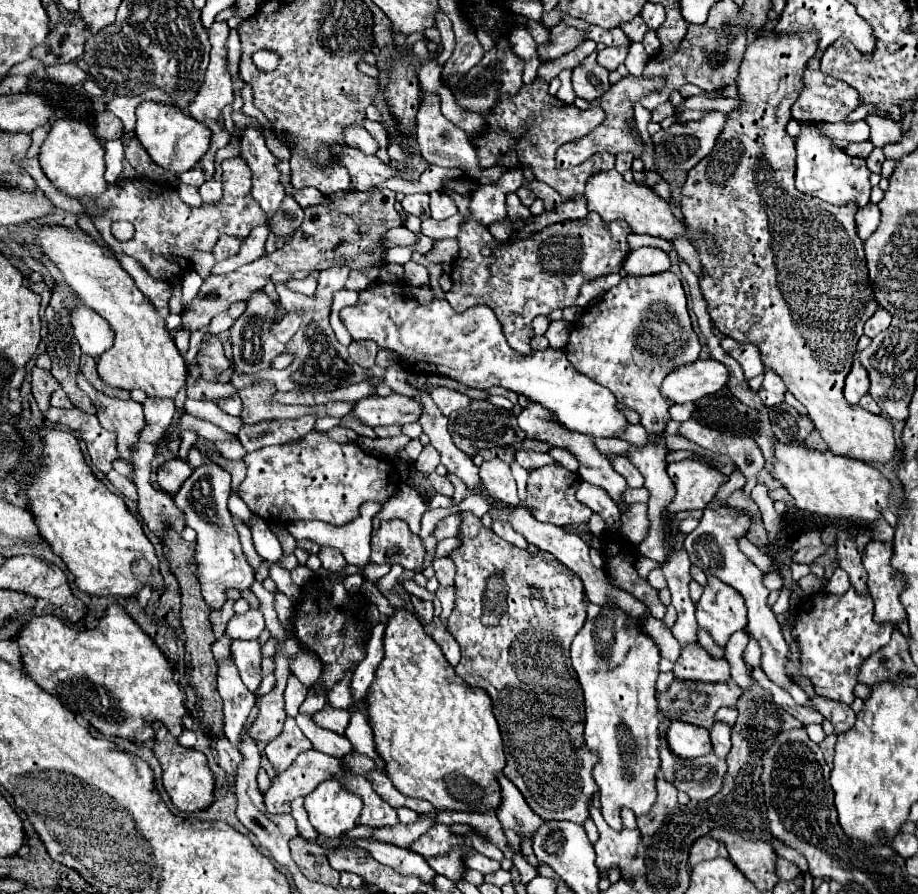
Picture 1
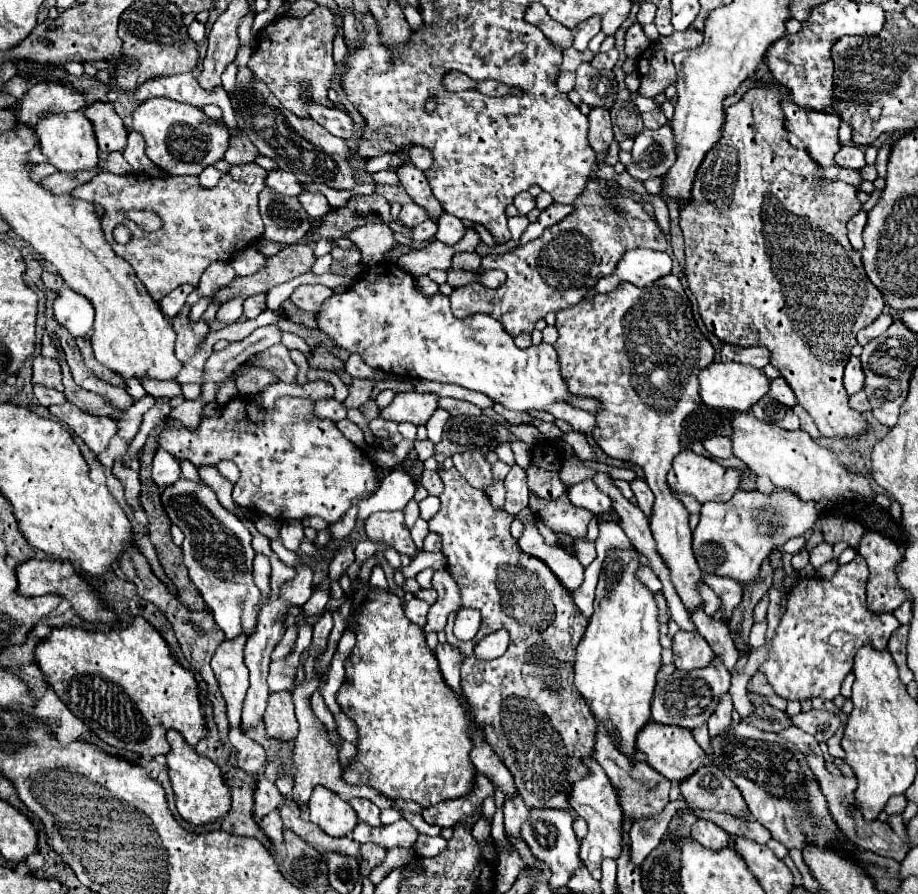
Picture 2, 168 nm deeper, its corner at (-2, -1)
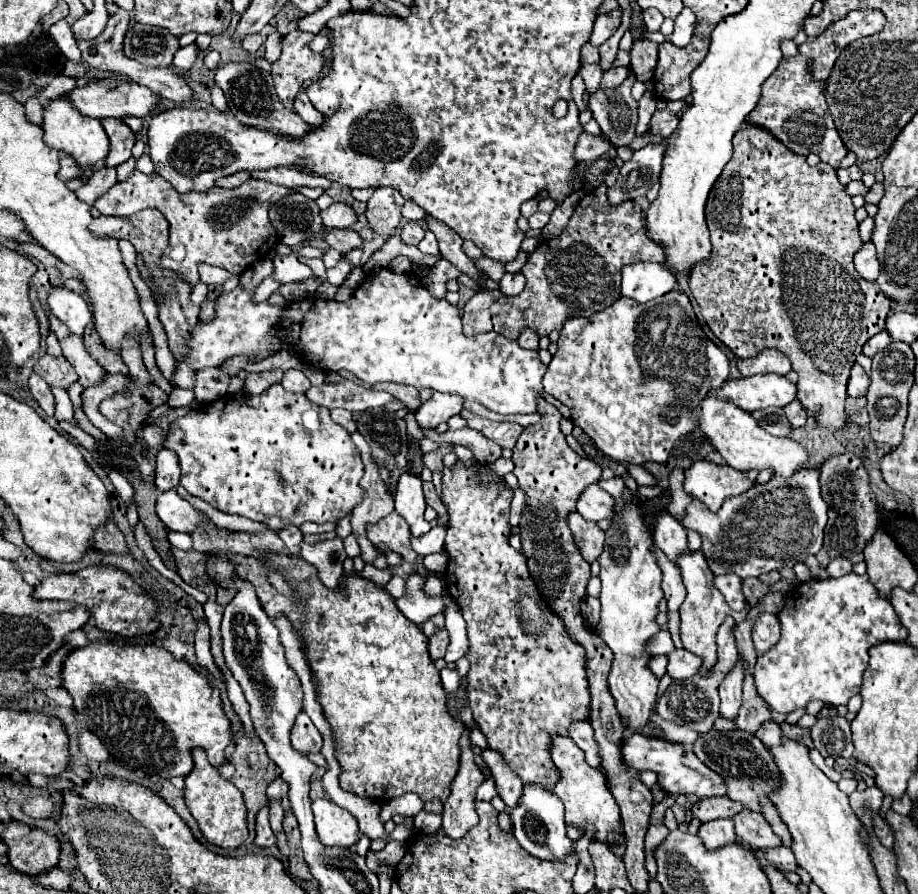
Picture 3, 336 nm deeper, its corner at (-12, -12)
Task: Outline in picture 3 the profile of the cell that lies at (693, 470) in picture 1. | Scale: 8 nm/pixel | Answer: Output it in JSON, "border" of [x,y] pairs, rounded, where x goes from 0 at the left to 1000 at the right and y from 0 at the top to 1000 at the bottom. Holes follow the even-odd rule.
{"border":[[[760,515],[747,526],[745,548],[780,573],[786,564],[786,557],[813,550],[817,544],[821,544],[824,532],[824,526],[806,528],[791,519]]]}

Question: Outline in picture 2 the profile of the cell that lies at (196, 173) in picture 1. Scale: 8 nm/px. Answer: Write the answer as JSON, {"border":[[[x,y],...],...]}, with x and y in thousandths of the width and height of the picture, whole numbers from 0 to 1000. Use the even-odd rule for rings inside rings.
{"border":[[[240,178],[240,180],[235,180],[235,185],[229,185],[229,187],[224,187],[218,196],[216,196],[216,202],[218,202],[218,207],[222,209],[222,211],[231,211],[235,205],[237,205],[237,200],[246,194],[251,189],[251,185],[244,180],[244,178]]]}

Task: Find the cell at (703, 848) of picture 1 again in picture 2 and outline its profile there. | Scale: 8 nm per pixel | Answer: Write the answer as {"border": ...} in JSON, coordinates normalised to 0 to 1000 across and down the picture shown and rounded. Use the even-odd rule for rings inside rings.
{"border":[[[760,918],[754,925],[754,938],[771,950],[789,950],[795,943],[795,934],[776,918]]]}

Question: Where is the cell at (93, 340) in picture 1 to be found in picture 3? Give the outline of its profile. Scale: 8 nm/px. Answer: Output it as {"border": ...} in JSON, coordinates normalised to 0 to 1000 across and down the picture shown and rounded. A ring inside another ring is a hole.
{"border":[[[61,318],[57,320],[57,324],[52,327],[52,345],[59,353],[63,353],[65,360],[70,360],[76,371],[89,376],[94,362],[100,358],[100,349],[96,347],[94,336],[70,322],[70,318]]]}

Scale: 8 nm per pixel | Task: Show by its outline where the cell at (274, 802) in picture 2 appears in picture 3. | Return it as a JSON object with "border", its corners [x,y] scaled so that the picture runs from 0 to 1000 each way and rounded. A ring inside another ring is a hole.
{"border":[[[288,902],[281,908],[281,915],[279,915],[279,937],[277,937],[277,946],[279,949],[294,949],[298,944],[301,944],[301,935],[294,928],[294,922],[292,922],[292,902]]]}

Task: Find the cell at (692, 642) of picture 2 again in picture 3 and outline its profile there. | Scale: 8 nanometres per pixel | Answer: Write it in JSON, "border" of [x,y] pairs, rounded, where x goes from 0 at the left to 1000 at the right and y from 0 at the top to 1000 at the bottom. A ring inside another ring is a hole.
{"border":[[[736,725],[734,729],[730,729],[725,734],[728,734],[725,754],[732,761],[743,761],[743,758],[756,756],[760,752],[760,743],[765,743],[765,738],[760,738],[760,734],[747,729],[745,725]]]}

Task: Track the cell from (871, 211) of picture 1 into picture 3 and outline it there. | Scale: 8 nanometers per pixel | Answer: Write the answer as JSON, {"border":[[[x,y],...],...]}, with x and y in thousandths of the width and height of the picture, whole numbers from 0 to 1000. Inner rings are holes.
{"border":[[[943,271],[941,277],[930,286],[930,298],[935,302],[935,306],[946,313],[946,315],[952,315],[956,311],[956,304],[959,304],[959,295],[956,295],[956,289],[954,289],[954,277],[950,271]]]}

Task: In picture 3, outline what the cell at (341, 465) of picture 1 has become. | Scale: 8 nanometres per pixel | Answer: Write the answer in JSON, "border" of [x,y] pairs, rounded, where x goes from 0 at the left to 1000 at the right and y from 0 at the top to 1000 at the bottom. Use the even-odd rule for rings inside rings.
{"border":[[[296,430],[281,443],[246,441],[233,450],[207,459],[185,474],[179,501],[190,503],[196,515],[196,541],[209,553],[246,575],[268,577],[296,593],[331,584],[368,584],[397,555],[392,546],[394,515],[381,485],[359,470],[359,459],[340,452],[331,441],[316,441]]]}

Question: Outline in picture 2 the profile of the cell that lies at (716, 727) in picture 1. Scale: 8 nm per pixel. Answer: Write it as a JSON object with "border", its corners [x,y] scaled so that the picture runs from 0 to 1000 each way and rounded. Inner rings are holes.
{"border":[[[789,780],[789,784],[784,784],[780,798],[771,804],[771,818],[776,824],[782,824],[786,820],[791,820],[797,811],[797,782]]]}

